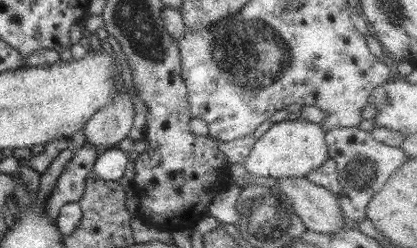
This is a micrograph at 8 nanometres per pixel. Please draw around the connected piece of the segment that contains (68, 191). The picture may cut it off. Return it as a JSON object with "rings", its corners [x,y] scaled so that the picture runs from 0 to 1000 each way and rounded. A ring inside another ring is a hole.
{"rings":[[[206,573],[180,609],[175,637],[156,665],[113,815],[113,863],[129,899],[151,827],[187,815],[197,794],[206,718],[223,685],[235,629],[230,589]]]}

